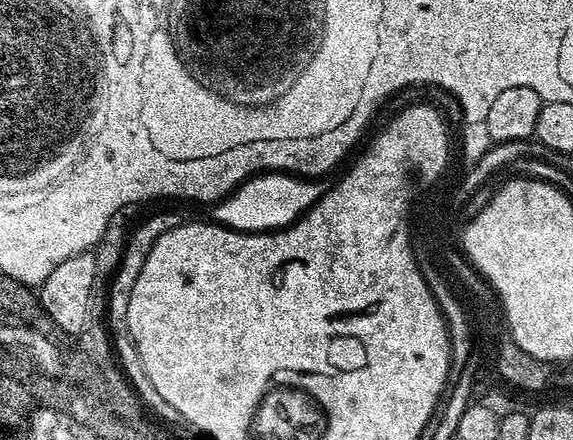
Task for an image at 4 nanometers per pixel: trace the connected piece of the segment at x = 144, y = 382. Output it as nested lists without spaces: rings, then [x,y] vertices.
[[[164,211],[161,215],[152,215],[145,223],[138,224],[136,232],[129,237],[128,244],[124,247],[124,256],[120,259],[120,267],[118,263],[110,279],[110,286],[107,288],[106,324],[120,369],[124,373],[124,378],[132,386],[132,390],[136,392],[141,404],[156,418],[162,420],[169,418],[170,408],[166,405],[166,400],[158,394],[158,389],[154,389],[150,377],[146,377],[146,369],[142,369],[138,349],[134,345],[132,334],[128,328],[128,306],[130,305],[130,293],[134,289],[134,281],[138,281],[138,273],[142,273],[142,265],[146,265],[146,257],[150,257],[150,249],[154,249],[154,241],[158,241],[158,237],[162,237],[162,233],[174,229],[181,221],[182,215],[179,215],[178,212]]]

